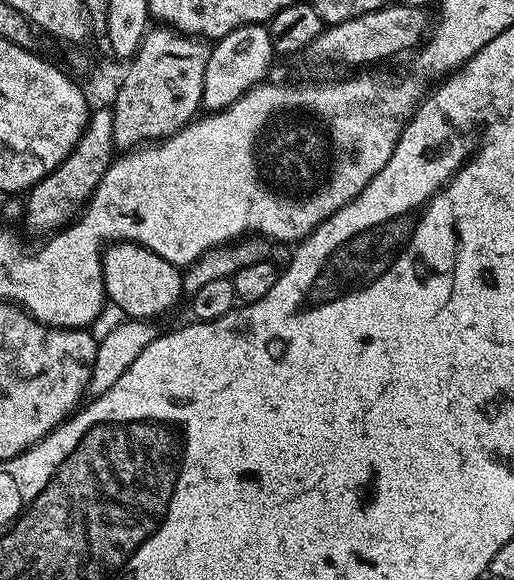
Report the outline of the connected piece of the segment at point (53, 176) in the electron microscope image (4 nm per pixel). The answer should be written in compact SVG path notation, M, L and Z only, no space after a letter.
M93 109L88 115L88 126L82 132L78 144L74 144L70 156L66 156L66 160L62 160L62 164L58 164L58 168L54 168L54 172L50 172L37 186L27 191L26 205L22 215L23 221L26 220L34 229L41 230L41 235L44 236L51 235L53 232L61 229L65 224L71 223L76 215L87 206L88 199L91 198L94 188L98 188L98 184L102 180L106 168L110 168L113 157L117 153L116 145L112 139L113 136L114 116L112 115L111 109Z

